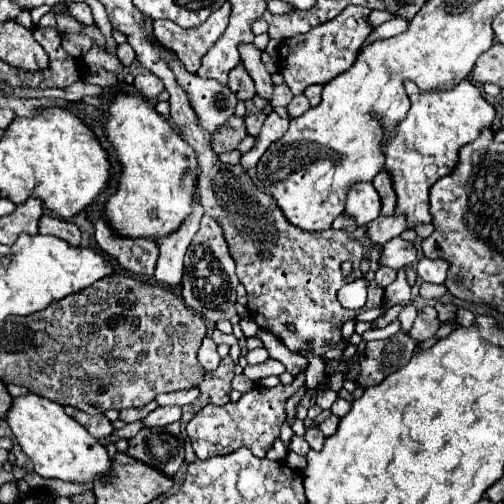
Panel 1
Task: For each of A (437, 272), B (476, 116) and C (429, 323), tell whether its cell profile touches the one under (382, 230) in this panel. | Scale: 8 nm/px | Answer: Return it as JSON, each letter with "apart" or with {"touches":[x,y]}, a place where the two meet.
{"A":"apart","B":{"touches":[405,216]},"C":"apart"}

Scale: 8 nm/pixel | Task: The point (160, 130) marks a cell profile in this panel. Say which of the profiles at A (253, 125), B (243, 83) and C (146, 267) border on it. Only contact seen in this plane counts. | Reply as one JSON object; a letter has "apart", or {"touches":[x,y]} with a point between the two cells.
{"A":"apart","B":"apart","C":{"touches":[125,238]}}

